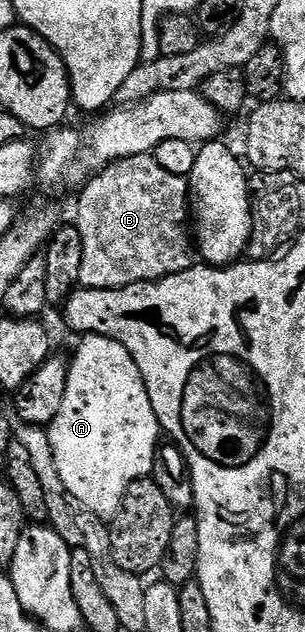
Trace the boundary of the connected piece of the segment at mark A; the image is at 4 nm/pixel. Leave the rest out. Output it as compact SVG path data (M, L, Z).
M85 335L82 340L77 352L69 359L67 394L63 397L63 406L59 408L59 417L55 417L55 421L49 424L47 430L51 441L51 453L55 453L55 469L59 469L59 478L63 480L63 485L67 485L67 493L71 493L71 497L76 497L84 507L91 509L91 513L95 513L103 520L111 521L119 513L121 499L127 493L129 486L137 479L147 479L152 476L155 453L163 432L155 417L155 409L151 409L151 397L147 397L147 385L139 373L139 365L135 365L131 353L127 353L127 349L123 349L119 341L109 339L106 335Z

